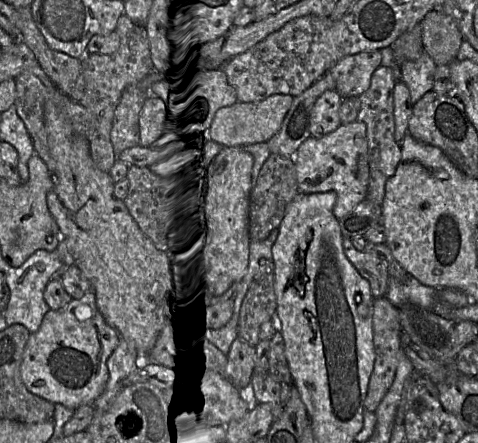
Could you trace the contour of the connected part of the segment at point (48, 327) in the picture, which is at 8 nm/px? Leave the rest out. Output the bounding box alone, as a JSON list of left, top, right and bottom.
[20,290,119,410]

